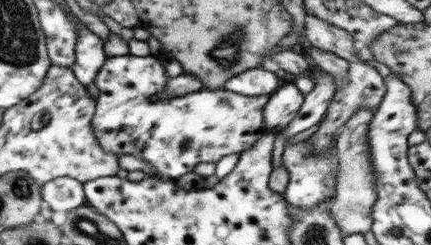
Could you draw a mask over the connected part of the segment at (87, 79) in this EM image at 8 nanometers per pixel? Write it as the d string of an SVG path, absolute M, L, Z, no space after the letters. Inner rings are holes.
M83 23L78 26L78 37L75 45L75 62L71 66L79 82L87 88L94 82L99 69L107 58L104 41L88 29Z

